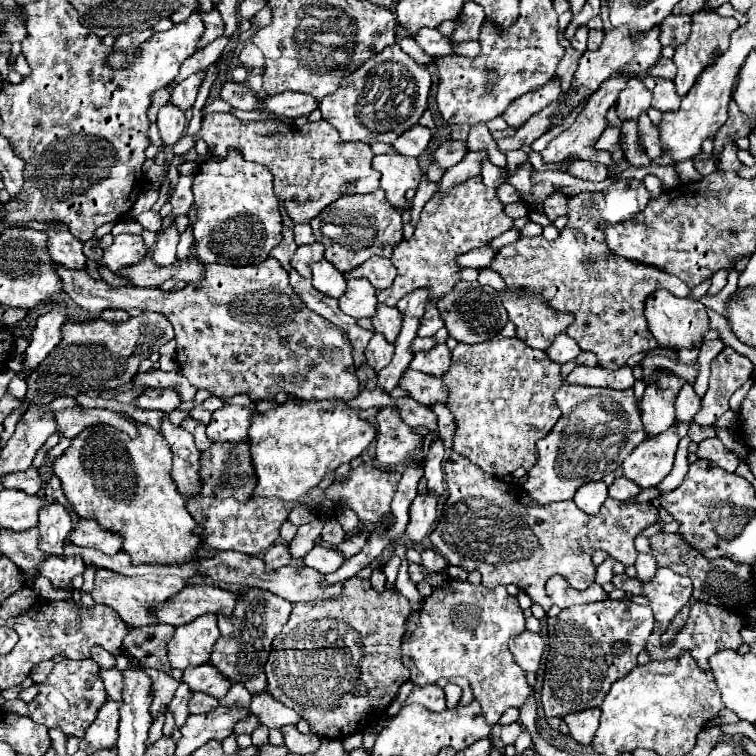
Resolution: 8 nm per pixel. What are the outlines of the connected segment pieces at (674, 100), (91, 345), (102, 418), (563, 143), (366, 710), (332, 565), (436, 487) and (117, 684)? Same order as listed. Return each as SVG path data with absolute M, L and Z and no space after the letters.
M648 76L648 78L644 78L644 84L646 84L646 88L654 94L654 98L652 98L652 108L656 108L656 110L660 110L660 112L670 112L670 110L678 108L680 96L676 94L674 82Z
M142 312L140 316L128 318L126 322L106 322L102 318L88 320L88 322L68 322L62 328L62 340L60 340L60 344L30 374L26 400L28 400L30 406L38 406L38 404L48 404L48 402L52 402L58 396L88 394L92 398L98 398L104 390L120 388L126 382L130 382L134 378L134 374L138 372L140 360L150 358L152 352L158 352L160 346L164 346L172 338L174 338L174 330L170 328L170 322L166 320L166 316L156 314L156 312Z
M102 408L54 410L52 414L56 420L56 432L64 438L74 438L78 432L82 432L82 428L88 428L94 424L114 424L114 428L118 428L130 436L136 436L136 426L134 426L134 422L130 422L130 418L126 414L118 414L118 412L102 410Z
M614 76L614 80L602 84L602 88L598 88L598 92L594 92L594 96L590 96L590 100L586 102L586 106L584 106L582 112L578 114L578 117L574 120L574 124L572 124L568 130L562 132L560 136L556 136L556 138L546 146L546 150L542 152L544 164L560 162L560 160L564 160L564 158L568 157L578 157L583 160L603 163L609 172L613 171L618 166L618 163L612 159L610 153L600 153L596 151L594 144L596 144L596 140L600 138L600 134L604 132L604 128L608 126L606 112L608 112L610 106L616 104L618 94L620 94L620 90L626 86L626 82L628 82L628 80L622 80L620 76Z
M358 576L344 582L340 598L296 602L288 622L272 642L270 658L266 662L268 692L274 700L302 714L312 732L320 738L344 740L344 736L364 732L384 714L396 698L398 688L410 678L408 668L402 664L400 644L412 612L412 604L398 590L386 588L384 592L376 592L370 580Z
M314 546L306 556L304 556L304 566L314 568L320 574L330 574L336 572L342 566L344 558L340 556L340 552L336 552L334 548L322 548L322 546Z
M434 436L430 442L430 450L424 462L424 476L428 480L428 488L442 496L444 492L444 472L442 472L442 458L444 458L444 442L440 436Z
M110 668L110 670L100 670L100 678L106 686L106 692L112 700L120 702L122 700L122 672L116 670L116 668Z

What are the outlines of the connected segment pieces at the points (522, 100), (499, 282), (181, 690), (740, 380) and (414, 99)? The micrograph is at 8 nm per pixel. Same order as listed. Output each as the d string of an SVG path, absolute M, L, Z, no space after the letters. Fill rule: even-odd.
M550 80L542 88L538 88L534 92L528 92L526 96L520 96L518 100L514 100L506 108L502 118L506 120L506 124L510 128L520 128L530 116L538 114L542 108L556 102L560 98L560 94L562 94L562 90L558 88L558 80Z
M484 268L484 270L480 270L478 282L480 282L482 286L492 286L492 288L494 288L494 290L498 290L498 292L506 288L506 284L504 284L502 276L498 276L498 272L494 272L494 270L490 270L490 268Z
M180 684L178 690L174 692L172 702L168 704L168 710L170 710L172 716L174 716L176 728L180 728L180 726L184 724L184 720L188 718L188 700L190 700L190 696L192 696L190 688L186 688L186 684Z
M726 346L712 360L710 386L702 398L702 408L694 416L694 422L700 426L712 426L724 412L728 412L730 396L751 378L753 370L754 366L746 356Z
M394 44L384 48L378 56L372 56L362 68L358 68L358 72L346 76L340 88L320 102L320 112L322 118L340 132L344 142L392 144L402 132L418 124L426 110L430 84L428 70L418 66L398 44ZM382 68L386 68L384 82Z

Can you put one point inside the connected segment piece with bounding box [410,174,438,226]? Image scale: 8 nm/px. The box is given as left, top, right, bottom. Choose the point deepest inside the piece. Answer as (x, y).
(427, 189)

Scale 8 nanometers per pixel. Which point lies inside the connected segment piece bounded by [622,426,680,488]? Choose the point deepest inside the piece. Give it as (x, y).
(649, 464)

